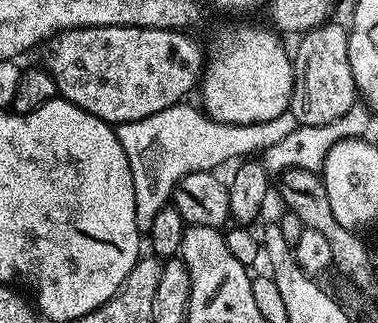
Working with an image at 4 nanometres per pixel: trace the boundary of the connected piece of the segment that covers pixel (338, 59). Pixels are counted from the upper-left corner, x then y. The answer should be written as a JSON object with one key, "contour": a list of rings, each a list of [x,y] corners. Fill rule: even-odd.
{"contour":[[[321,24],[298,38],[299,54],[296,52],[293,57],[296,74],[289,112],[301,125],[321,127],[333,123],[333,119],[341,119],[357,103],[355,80],[349,67],[349,29],[346,24],[331,24]]]}

